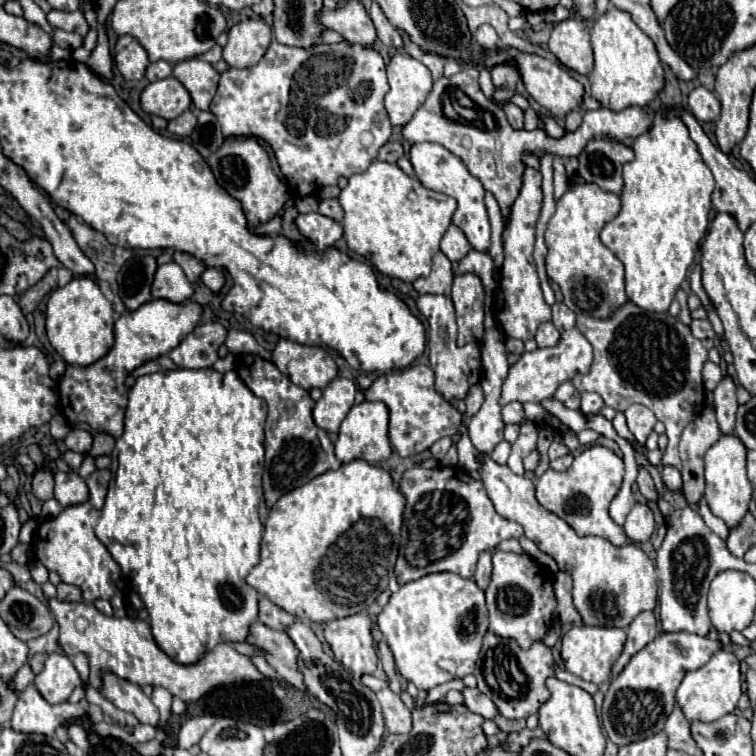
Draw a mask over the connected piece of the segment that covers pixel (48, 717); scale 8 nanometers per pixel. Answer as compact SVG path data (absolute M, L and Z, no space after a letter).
M30 684L16 700L14 714L10 720L10 726L16 732L36 732L52 736L56 726L66 724L74 718L80 718L86 714L88 702L82 700L78 704L62 702L62 704L48 704L42 694L36 690L34 684Z

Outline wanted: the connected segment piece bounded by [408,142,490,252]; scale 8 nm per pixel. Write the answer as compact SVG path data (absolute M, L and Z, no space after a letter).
M418 142L410 146L410 154L408 154L412 166L414 166L414 176L430 190L434 192L442 192L446 196L456 198L458 208L452 216L452 222L466 234L468 242L472 244L474 250L478 252L486 252L490 246L490 220L486 214L486 206L484 206L484 194L486 190L482 188L480 180L476 180L466 166L462 164L462 160L458 156L454 156L452 152L448 152L444 146L440 144L432 144L432 142Z

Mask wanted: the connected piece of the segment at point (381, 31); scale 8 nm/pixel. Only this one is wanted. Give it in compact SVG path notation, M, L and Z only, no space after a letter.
M374 2L372 4L372 8L370 8L370 18L372 18L372 22L374 22L374 26L376 26L376 32L378 32L378 40L380 42L384 42L386 46L394 46L396 50L402 50L402 36L400 36L400 32L398 32L398 28L394 28L390 22L388 22L388 18L382 14L382 10L380 10L380 6Z

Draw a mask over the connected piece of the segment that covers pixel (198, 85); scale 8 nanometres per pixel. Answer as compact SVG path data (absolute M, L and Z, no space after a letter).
M190 58L190 60L178 62L174 66L172 76L184 84L184 88L190 92L192 102L196 104L198 110L208 110L220 82L218 70L214 70L208 62L200 58Z

